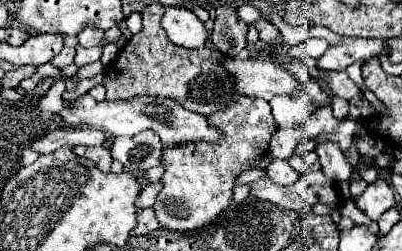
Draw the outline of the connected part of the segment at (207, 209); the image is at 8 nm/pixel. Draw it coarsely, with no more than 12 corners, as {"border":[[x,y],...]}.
{"border":[[235,94],[209,114],[219,142],[163,150],[153,212],[195,232],[267,154],[269,102]]}

